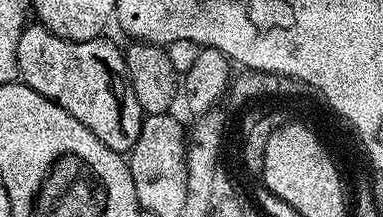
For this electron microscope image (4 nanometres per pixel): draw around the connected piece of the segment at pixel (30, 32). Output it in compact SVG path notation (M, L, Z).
M40 22L28 23L17 42L18 79L33 90L37 90L37 94L41 94L57 106L61 106L61 110L73 114L73 118L77 118L77 122L81 122L81 126L85 126L90 132L97 134L97 138L101 138L101 142L105 142L105 146L109 146L109 150L127 154L130 153L133 146L137 146L137 134L141 134L145 114L137 102L137 94L133 94L124 53L117 45L110 44L105 39L67 41L65 38L51 33Z

